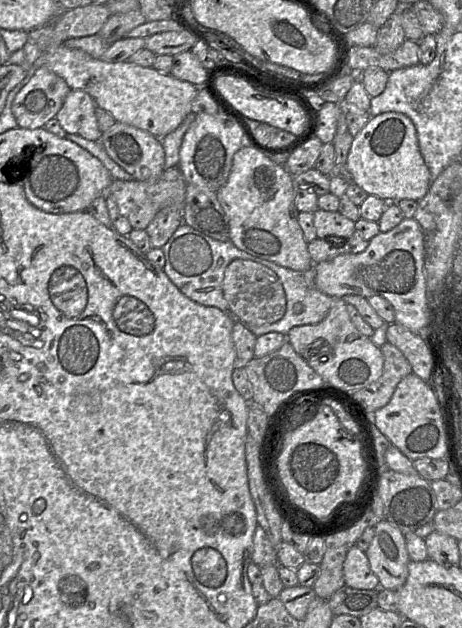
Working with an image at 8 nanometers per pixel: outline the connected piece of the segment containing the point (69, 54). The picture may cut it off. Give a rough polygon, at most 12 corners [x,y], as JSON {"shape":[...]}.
{"shape":[[63,44],[42,65],[116,122],[158,139],[200,88]]}

